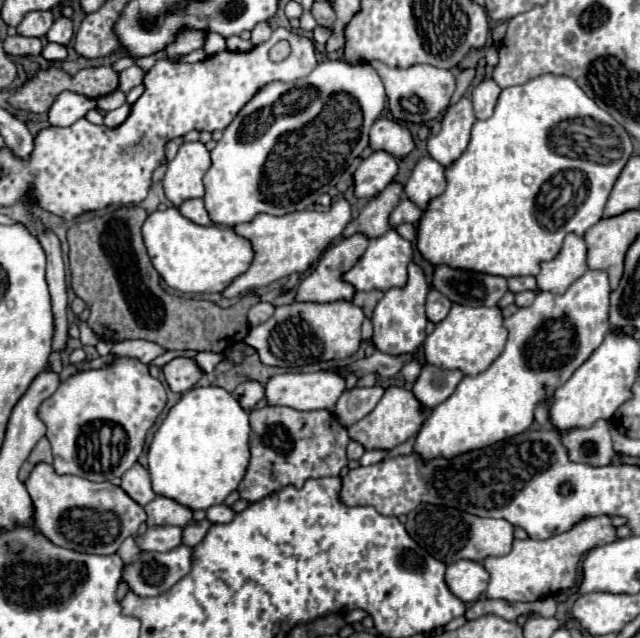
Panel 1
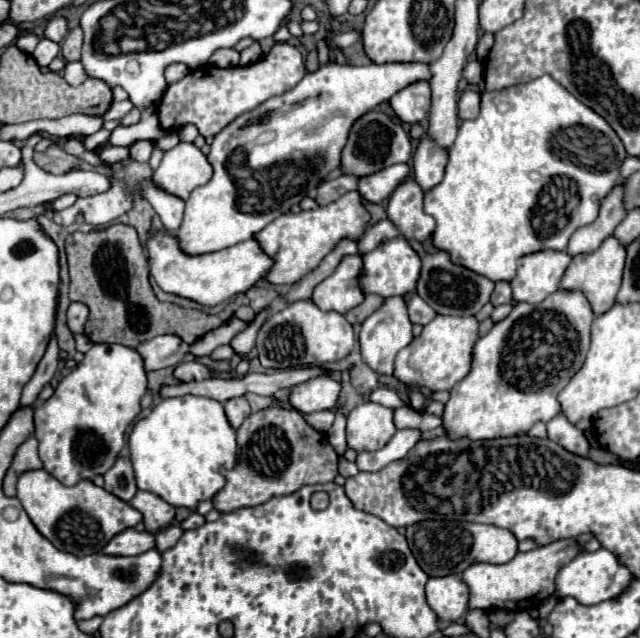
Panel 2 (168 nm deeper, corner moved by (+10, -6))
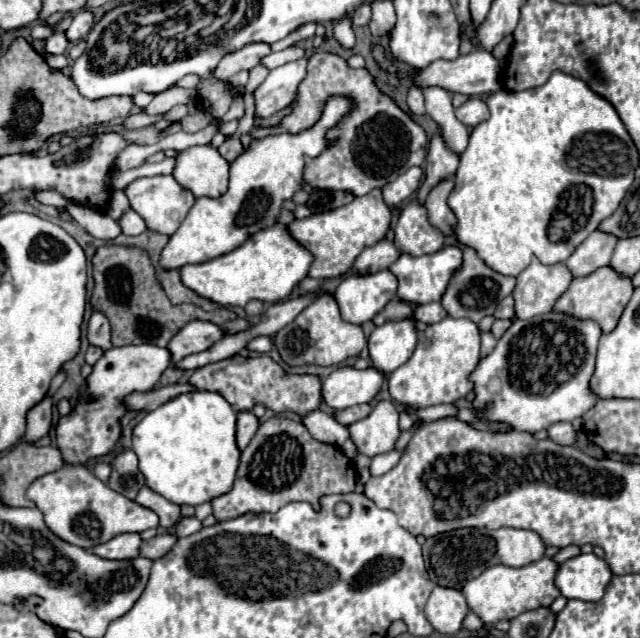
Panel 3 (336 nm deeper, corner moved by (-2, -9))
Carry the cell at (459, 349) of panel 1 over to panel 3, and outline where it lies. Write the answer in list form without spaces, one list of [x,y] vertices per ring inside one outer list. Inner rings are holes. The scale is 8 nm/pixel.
[[[446,317],[418,333],[414,355],[388,377],[392,399],[410,409],[426,409],[440,403],[456,403],[472,391],[470,373],[480,361],[480,331],[470,319]]]

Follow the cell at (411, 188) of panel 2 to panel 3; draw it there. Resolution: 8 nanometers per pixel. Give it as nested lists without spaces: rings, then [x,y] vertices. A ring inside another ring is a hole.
[[[416,199],[404,205],[394,231],[394,245],[404,255],[430,255],[444,247],[444,235],[440,235],[440,231],[428,223],[424,205],[420,205]]]

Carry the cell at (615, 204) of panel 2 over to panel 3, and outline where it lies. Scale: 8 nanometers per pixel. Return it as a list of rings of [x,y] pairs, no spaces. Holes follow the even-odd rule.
[[[594,231],[584,239],[576,251],[564,261],[572,277],[586,277],[594,273],[600,267],[608,265],[608,259],[612,257],[612,247],[616,247],[618,239],[612,239],[612,235],[604,235],[600,231]]]

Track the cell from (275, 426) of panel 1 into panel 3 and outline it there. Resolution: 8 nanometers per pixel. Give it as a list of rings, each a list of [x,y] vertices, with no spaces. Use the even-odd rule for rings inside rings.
[[[272,417],[264,423],[260,423],[254,439],[248,443],[248,447],[240,455],[240,465],[236,473],[236,483],[232,489],[224,495],[218,495],[212,499],[212,515],[218,521],[234,519],[244,513],[276,513],[280,507],[292,503],[292,501],[308,501],[318,503],[320,497],[332,495],[332,493],[352,493],[356,485],[356,467],[350,469],[350,459],[342,453],[340,447],[326,445],[316,441],[302,421],[292,421],[286,417]]]

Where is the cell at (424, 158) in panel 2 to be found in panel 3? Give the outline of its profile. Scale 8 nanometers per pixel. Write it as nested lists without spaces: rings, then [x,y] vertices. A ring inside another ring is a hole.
[[[444,179],[438,183],[438,187],[432,189],[432,193],[426,199],[426,211],[428,211],[428,221],[434,229],[438,229],[442,235],[452,235],[456,229],[456,215],[448,207],[448,195],[454,187],[452,179]]]

